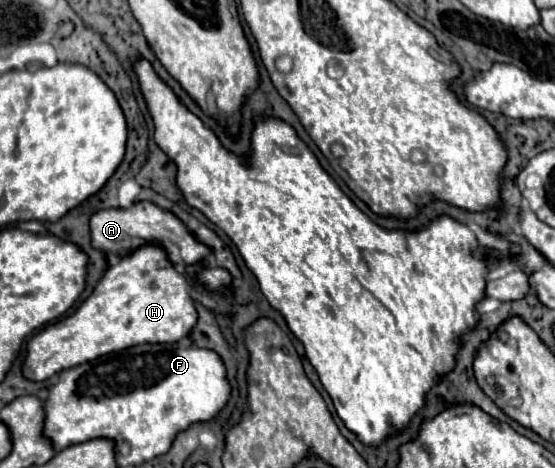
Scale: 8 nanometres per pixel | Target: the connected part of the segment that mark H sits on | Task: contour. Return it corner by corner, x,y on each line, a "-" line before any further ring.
143,245
133,255
109,267
93,293
69,315
47,325
27,343
23,377
47,381
57,373
93,361
101,355
143,343
175,343
197,323
197,311
189,297
189,283
169,263
157,245

